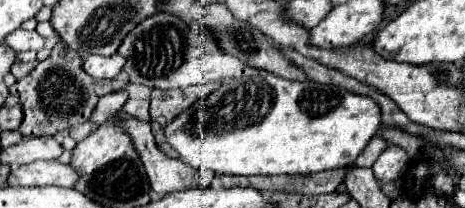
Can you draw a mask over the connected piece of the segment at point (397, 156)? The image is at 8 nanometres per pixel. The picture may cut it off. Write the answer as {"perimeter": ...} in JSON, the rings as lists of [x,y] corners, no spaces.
{"perimeter":[[[391,144],[379,154],[377,162],[373,164],[373,172],[377,182],[389,182],[389,180],[397,180],[399,176],[405,174],[409,164],[409,156],[405,150],[401,150],[397,144]]]}

